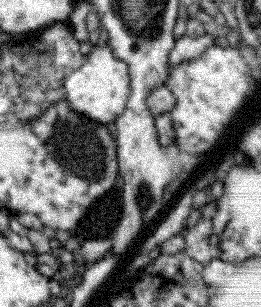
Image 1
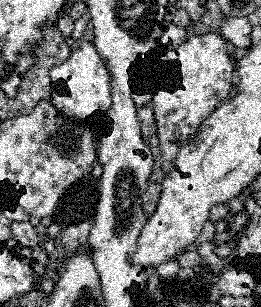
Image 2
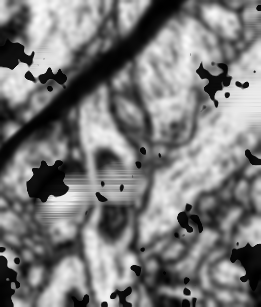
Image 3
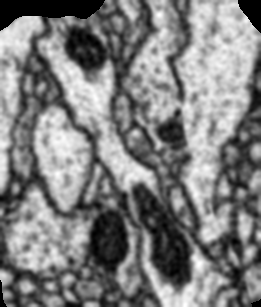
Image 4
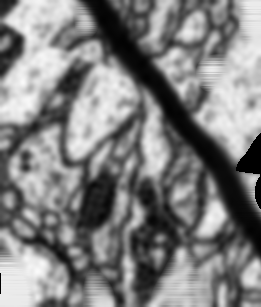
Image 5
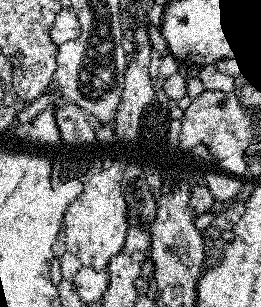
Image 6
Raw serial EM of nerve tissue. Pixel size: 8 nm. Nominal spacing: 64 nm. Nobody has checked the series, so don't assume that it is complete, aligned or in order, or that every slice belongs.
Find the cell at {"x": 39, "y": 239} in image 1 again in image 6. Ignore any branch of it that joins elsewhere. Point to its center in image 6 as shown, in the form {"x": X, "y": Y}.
{"x": 175, "y": 87}

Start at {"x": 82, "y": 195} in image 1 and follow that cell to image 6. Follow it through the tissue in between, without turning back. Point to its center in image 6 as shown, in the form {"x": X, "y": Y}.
{"x": 226, "y": 128}

